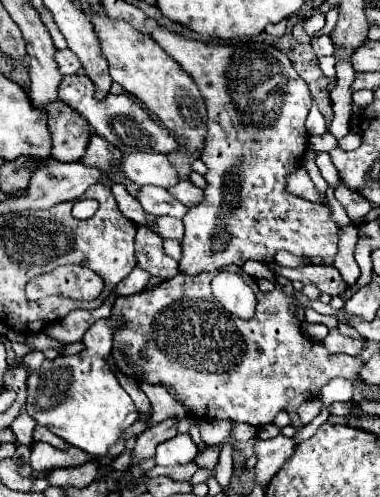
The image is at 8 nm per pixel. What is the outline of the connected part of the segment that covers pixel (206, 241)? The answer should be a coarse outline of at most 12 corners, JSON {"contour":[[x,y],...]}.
{"contour":[[153,38],[207,108],[179,272],[279,250],[333,264],[327,206],[285,192],[309,86],[269,44]]}

